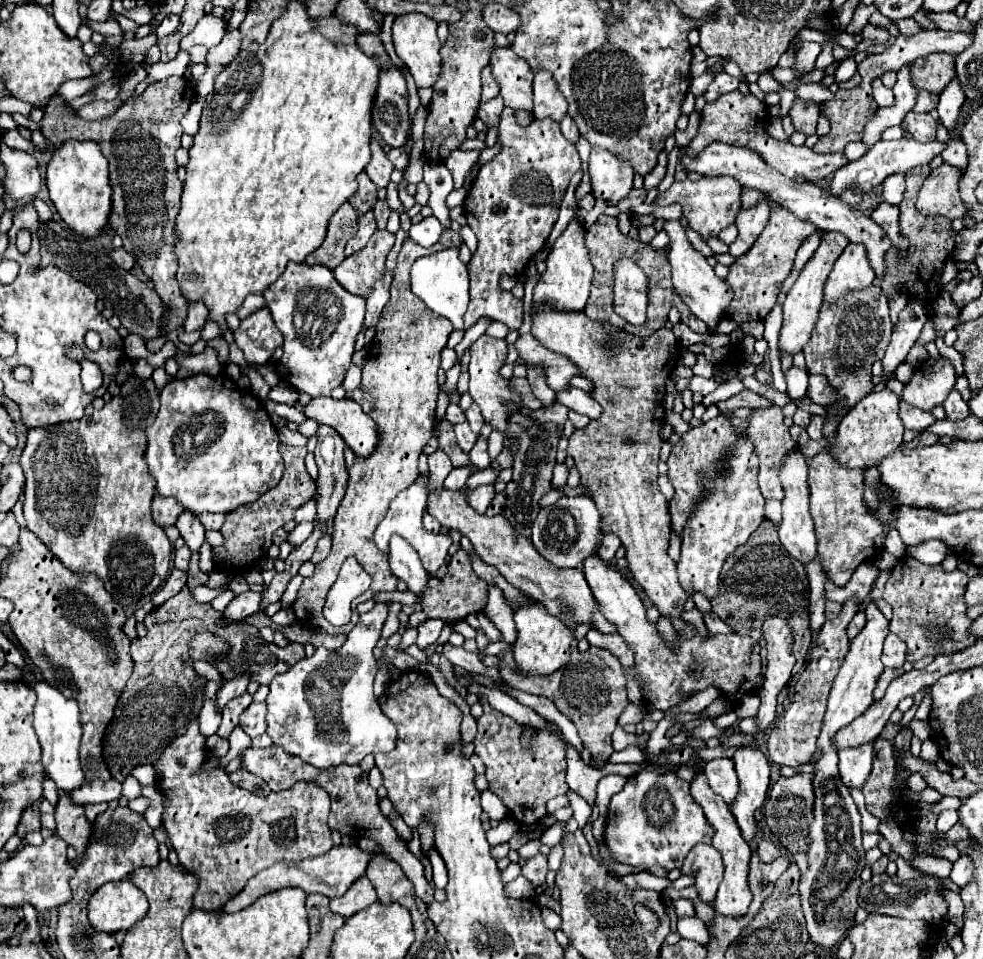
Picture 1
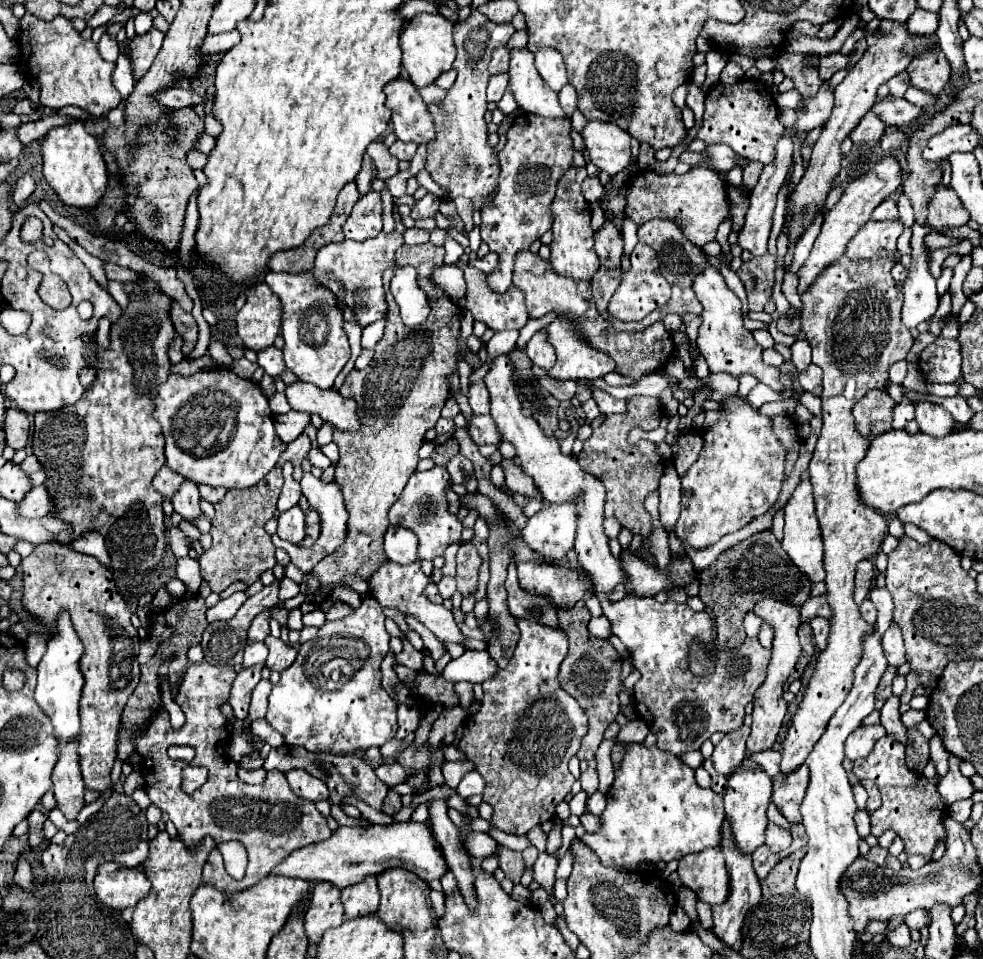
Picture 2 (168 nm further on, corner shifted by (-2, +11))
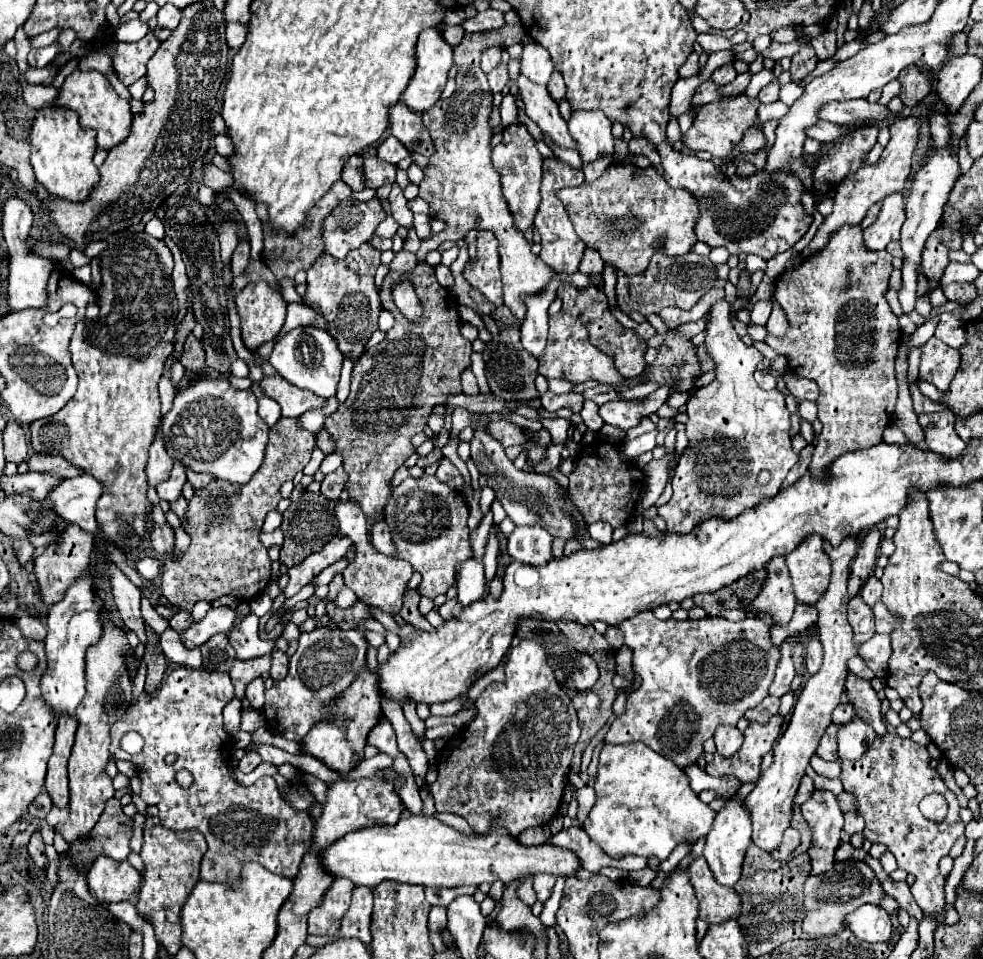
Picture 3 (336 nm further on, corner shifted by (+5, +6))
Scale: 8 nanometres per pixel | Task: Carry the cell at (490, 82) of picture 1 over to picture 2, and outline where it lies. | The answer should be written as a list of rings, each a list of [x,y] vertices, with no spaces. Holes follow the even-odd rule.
[[[500,46],[500,48],[496,48],[496,52],[492,52],[488,72],[490,72],[490,76],[508,72],[508,50],[506,50],[506,46]]]

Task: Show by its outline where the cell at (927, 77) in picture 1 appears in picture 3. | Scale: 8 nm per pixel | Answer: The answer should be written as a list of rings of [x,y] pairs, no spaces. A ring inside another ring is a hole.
[[[909,65],[909,69],[903,69],[901,77],[897,77],[897,79],[901,83],[899,99],[903,101],[905,107],[915,107],[917,103],[921,103],[931,89],[929,81],[915,65]]]

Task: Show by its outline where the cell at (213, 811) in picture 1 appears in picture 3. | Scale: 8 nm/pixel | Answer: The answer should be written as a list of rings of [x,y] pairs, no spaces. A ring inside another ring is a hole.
[[[177,667],[153,695],[141,693],[133,707],[113,723],[111,755],[135,763],[143,781],[141,799],[159,809],[161,825],[175,831],[199,829],[205,835],[209,851],[205,863],[201,863],[203,881],[235,881],[241,865],[247,861],[261,863],[271,873],[293,879],[303,855],[311,847],[313,821],[309,813],[295,811],[281,797],[273,777],[261,777],[249,787],[232,779],[229,765],[234,742],[223,729],[223,707],[233,697],[233,683],[227,673]],[[129,731],[137,731],[145,739],[145,747],[137,755],[129,755],[119,747],[121,737]],[[167,753],[175,753],[177,763],[165,765],[163,759]],[[179,769],[187,769],[193,775],[197,795],[245,797],[185,797],[185,789],[175,779]]]

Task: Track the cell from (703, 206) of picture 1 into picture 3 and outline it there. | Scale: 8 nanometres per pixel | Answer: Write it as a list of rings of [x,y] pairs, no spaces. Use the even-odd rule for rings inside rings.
[[[633,163],[611,165],[593,183],[559,189],[557,197],[565,205],[581,241],[589,249],[595,249],[605,265],[625,275],[643,273],[659,249],[669,255],[683,255],[697,241],[695,223],[699,207],[695,197],[685,189],[669,187],[655,167],[641,169]]]

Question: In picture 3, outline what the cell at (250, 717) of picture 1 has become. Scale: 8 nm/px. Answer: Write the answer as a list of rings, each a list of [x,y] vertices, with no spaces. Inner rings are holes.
[[[257,677],[247,685],[247,701],[251,703],[253,709],[261,709],[263,701],[265,701],[265,687],[263,687],[263,679]]]

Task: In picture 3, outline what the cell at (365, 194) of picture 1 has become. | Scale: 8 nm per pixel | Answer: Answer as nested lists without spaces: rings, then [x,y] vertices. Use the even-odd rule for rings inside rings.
[[[353,155],[349,157],[349,161],[345,163],[345,169],[343,169],[343,175],[341,179],[353,189],[353,191],[361,191],[365,185],[363,185],[363,157],[361,155]]]

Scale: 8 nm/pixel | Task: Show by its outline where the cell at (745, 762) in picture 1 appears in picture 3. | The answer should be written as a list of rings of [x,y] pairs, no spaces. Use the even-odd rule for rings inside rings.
[[[729,799],[727,805],[715,815],[715,823],[707,833],[707,843],[703,849],[703,857],[709,869],[713,871],[713,877],[717,879],[717,883],[725,887],[733,887],[737,883],[737,879],[741,877],[741,863],[749,843],[751,843],[751,819],[745,809],[745,803],[737,799]]]

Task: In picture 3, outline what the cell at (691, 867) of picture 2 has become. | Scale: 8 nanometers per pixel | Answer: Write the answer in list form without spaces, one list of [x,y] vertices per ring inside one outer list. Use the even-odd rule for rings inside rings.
[[[697,857],[689,865],[689,877],[699,899],[699,919],[703,919],[707,925],[739,919],[741,901],[737,897],[737,891],[719,885],[713,873],[709,873],[707,861],[703,857]]]

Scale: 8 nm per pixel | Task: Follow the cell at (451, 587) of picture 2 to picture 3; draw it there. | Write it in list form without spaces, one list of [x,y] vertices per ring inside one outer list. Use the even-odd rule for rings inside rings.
[[[423,475],[419,479],[407,477],[389,497],[389,503],[385,507],[385,521],[391,529],[393,543],[397,545],[397,559],[405,559],[411,563],[415,571],[421,573],[421,583],[417,587],[419,595],[435,599],[455,583],[455,567],[461,561],[467,561],[473,557],[473,549],[469,543],[469,527],[467,527],[467,503],[463,507],[463,495],[453,491],[449,485],[441,483],[435,475]]]

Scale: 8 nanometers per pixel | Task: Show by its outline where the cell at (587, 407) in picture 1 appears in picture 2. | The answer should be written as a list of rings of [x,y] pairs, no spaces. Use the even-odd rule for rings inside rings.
[[[588,382],[588,388],[590,388],[592,398],[596,400],[596,404],[598,404],[598,408],[600,408],[600,412],[602,412],[602,414],[626,412],[626,400],[618,400],[618,398],[614,398],[614,396],[610,396],[608,392],[604,392],[604,390],[596,388],[596,386],[594,386],[594,384],[590,384],[590,382]]]

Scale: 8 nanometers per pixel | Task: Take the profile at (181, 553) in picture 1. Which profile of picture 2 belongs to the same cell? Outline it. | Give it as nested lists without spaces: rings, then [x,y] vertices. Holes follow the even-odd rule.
[[[170,528],[168,530],[168,546],[172,548],[176,558],[184,558],[184,556],[188,556],[190,540],[184,536],[184,532],[180,528]]]

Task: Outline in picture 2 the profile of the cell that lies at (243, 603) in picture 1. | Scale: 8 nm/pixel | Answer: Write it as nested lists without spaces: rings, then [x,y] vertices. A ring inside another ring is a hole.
[[[234,592],[230,598],[226,600],[220,600],[218,604],[214,604],[212,608],[206,610],[206,618],[208,622],[216,622],[216,620],[230,620],[236,610],[244,604],[244,600],[248,598],[246,592]]]

